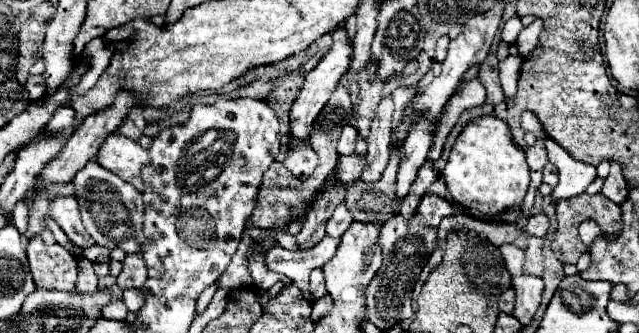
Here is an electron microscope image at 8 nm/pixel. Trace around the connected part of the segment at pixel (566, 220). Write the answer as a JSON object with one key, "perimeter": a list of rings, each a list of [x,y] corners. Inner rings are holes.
{"perimeter":[[[578,194],[578,196],[572,196],[568,200],[560,200],[558,202],[558,208],[556,208],[556,214],[558,214],[558,230],[556,230],[556,238],[552,242],[552,252],[556,254],[556,258],[562,262],[562,264],[576,264],[578,258],[586,252],[580,236],[578,236],[578,226],[584,222],[584,220],[594,220],[602,234],[606,238],[614,238],[620,234],[622,230],[622,212],[620,212],[620,206],[610,202],[608,198],[604,198],[602,194]]]}

